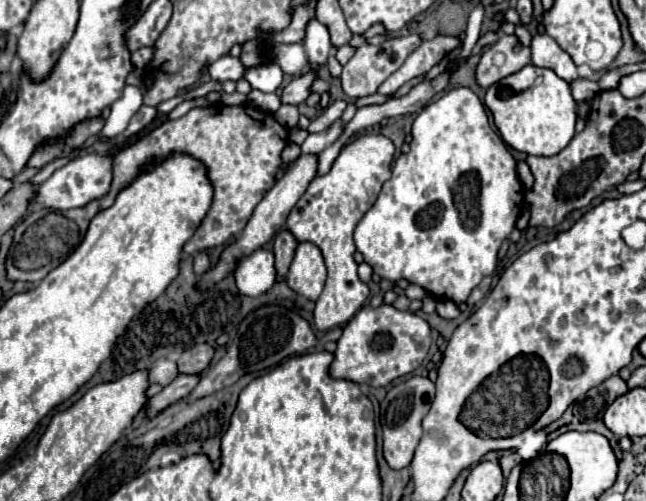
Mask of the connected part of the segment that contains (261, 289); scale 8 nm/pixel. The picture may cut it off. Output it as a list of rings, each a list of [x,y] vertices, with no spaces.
[[[258,248],[252,254],[240,258],[234,268],[234,278],[240,294],[244,296],[260,296],[272,288],[276,282],[274,254],[270,250]]]

